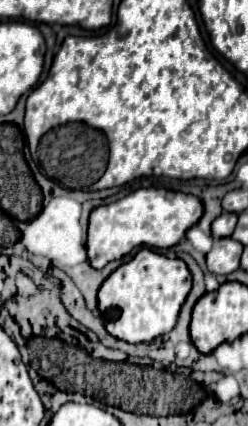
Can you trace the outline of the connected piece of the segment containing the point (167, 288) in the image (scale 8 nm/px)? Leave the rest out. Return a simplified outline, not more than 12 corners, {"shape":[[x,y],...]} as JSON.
{"shape":[[141,249],[105,279],[105,329],[149,343],[175,327],[185,261]]}

